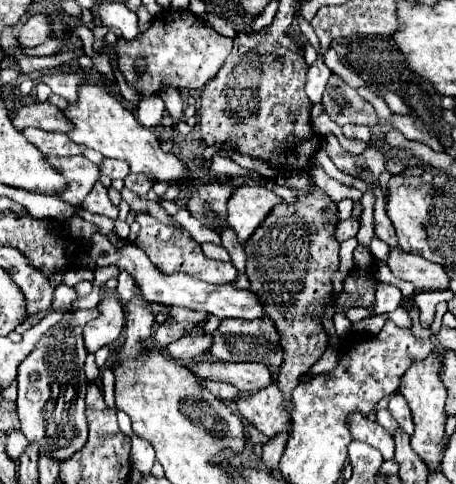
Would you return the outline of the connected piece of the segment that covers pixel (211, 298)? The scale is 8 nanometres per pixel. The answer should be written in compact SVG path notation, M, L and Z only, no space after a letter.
M93 234L89 240L85 240L85 248L87 254L93 256L97 260L97 266L117 266L121 272L127 272L133 276L133 280L137 282L139 290L143 292L143 296L149 302L161 302L167 306L183 306L189 310L207 310L209 314L217 316L217 318L245 318L245 320L255 320L255 318L263 318L263 306L257 300L257 296L251 290L237 290L229 284L223 286L215 286L215 284L207 284L203 280L195 280L183 272L179 274L171 274L165 276L149 258L147 254L131 244L125 248L115 248L103 234Z

